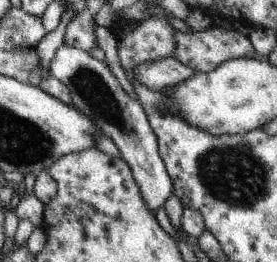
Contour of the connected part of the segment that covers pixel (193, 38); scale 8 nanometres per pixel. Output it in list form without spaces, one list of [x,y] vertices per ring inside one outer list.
[[[213,24],[212,27],[208,27],[202,31],[192,30],[190,34],[175,30],[175,39],[177,40],[177,52],[172,58],[194,69],[195,72],[207,73],[214,71],[222,63],[226,63],[229,60],[245,59],[246,57],[254,59],[258,56],[250,43],[249,37],[239,33],[231,25],[218,26]]]

